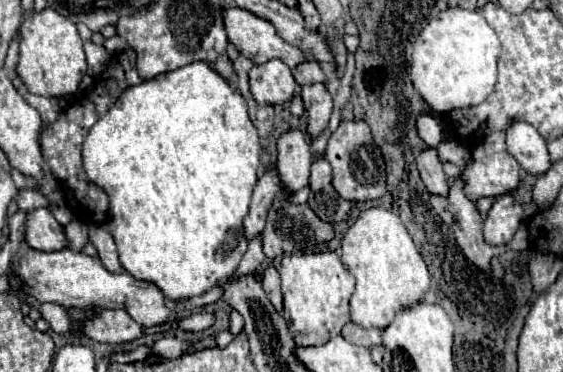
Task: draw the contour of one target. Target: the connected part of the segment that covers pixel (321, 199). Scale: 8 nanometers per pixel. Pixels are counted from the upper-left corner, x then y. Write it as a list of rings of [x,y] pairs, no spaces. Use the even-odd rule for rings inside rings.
[[[317,157],[311,163],[309,175],[309,189],[311,189],[311,207],[327,223],[337,223],[349,217],[351,201],[345,201],[337,195],[331,185],[331,165],[325,157]]]

